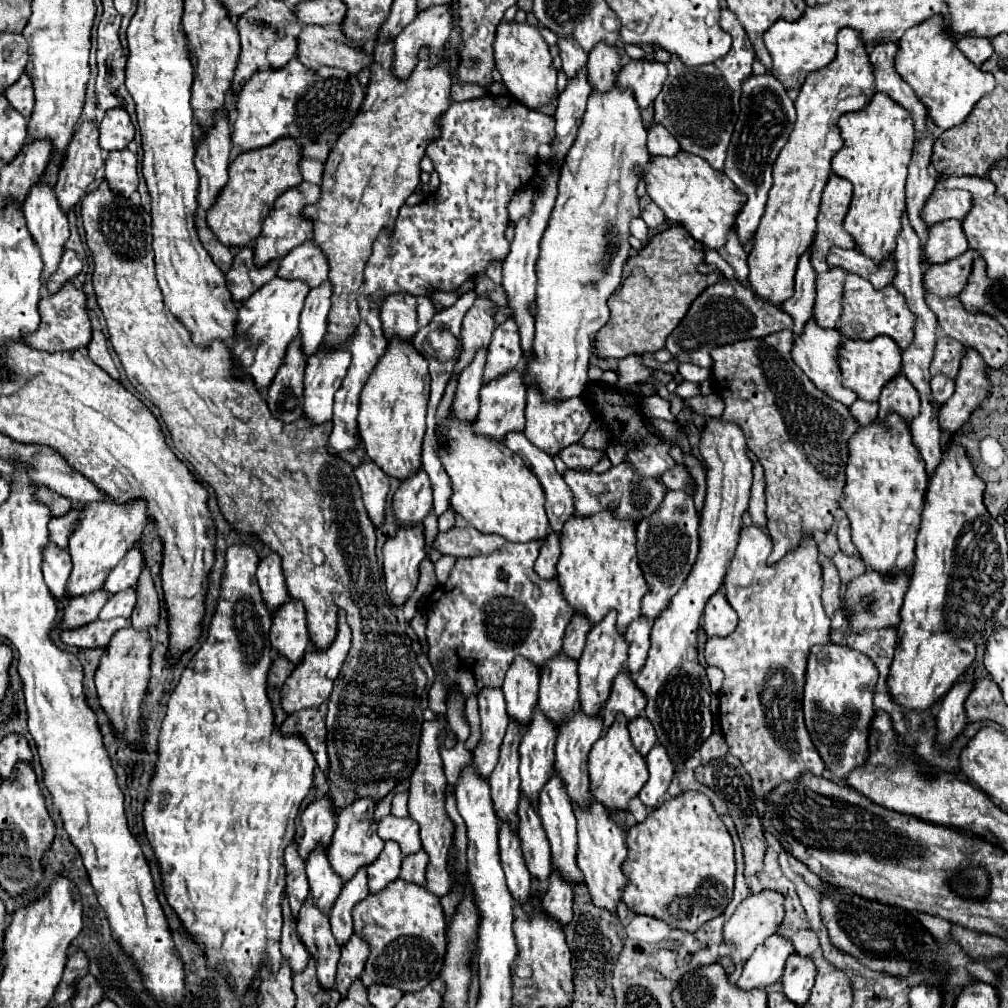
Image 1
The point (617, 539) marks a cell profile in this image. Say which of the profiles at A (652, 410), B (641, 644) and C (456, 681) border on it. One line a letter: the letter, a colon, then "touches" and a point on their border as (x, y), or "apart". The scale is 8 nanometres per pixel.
A: apart
B: touches (630, 622)
C: touches (551, 578)

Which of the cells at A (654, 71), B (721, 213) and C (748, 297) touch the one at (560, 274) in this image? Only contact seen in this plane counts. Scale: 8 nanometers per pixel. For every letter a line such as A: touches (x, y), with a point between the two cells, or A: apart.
A: touches (629, 88)
B: touches (649, 155)
C: apart

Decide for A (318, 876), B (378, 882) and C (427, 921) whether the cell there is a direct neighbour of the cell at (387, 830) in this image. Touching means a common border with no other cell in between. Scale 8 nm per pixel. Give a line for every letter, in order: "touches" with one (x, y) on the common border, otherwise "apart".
A: apart
B: touches (397, 844)
C: touches (413, 853)

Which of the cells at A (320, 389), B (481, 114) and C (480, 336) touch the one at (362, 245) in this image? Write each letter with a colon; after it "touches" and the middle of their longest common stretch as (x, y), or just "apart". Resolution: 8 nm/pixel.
A: touches (335, 348)
B: touches (364, 270)
C: apart

